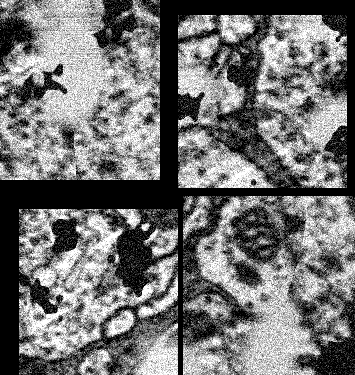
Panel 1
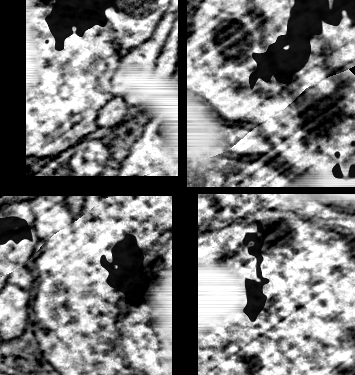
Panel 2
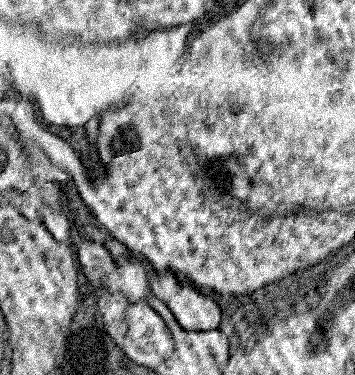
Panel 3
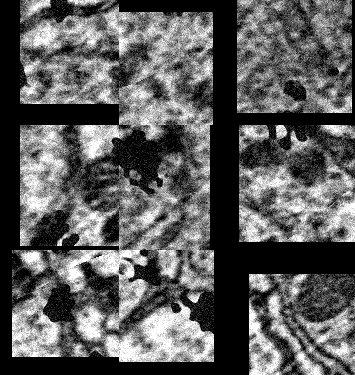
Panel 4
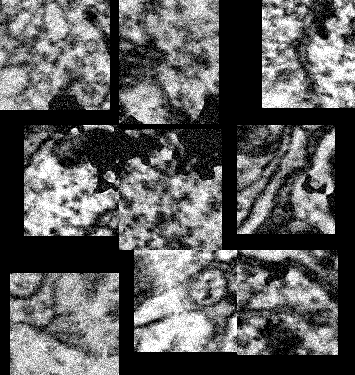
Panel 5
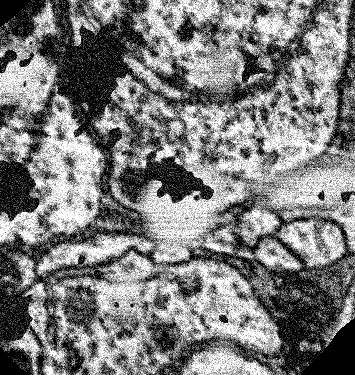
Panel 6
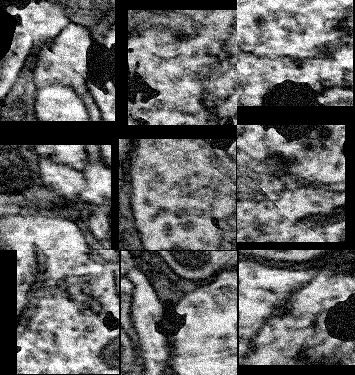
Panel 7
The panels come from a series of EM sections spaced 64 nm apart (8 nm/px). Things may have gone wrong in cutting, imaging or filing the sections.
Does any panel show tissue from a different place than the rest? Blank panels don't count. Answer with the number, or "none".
none

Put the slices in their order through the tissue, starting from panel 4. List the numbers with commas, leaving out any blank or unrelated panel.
4, 5, 1, 2, 3, 6, 7

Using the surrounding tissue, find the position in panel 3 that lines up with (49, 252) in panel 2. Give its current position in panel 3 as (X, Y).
(152, 254)

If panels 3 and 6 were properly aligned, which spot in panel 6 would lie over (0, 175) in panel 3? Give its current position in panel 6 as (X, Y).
(96, 304)

